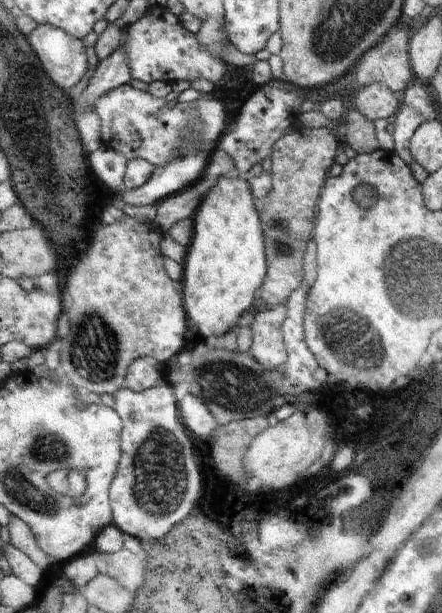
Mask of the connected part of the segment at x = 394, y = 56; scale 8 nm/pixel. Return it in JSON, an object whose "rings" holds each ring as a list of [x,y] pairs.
{"rings":[[[391,29],[387,33],[387,45],[367,49],[357,67],[355,67],[355,81],[359,86],[371,83],[382,83],[395,95],[401,94],[413,77],[409,65],[407,43],[409,37],[405,31]]]}

